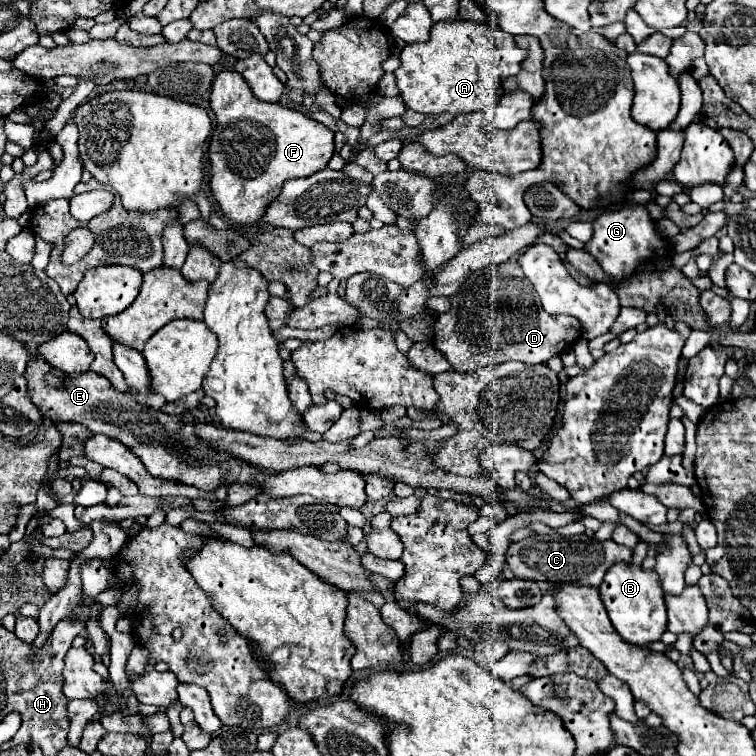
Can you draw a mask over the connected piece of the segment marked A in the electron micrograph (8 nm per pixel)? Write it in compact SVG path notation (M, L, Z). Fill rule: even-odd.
M469 20L457 22L437 22L431 28L431 40L425 44L407 44L401 54L401 66L395 70L397 88L407 108L423 114L463 114L489 110L501 98L501 82L509 76L515 76L521 70L521 60L527 56L527 50L521 50L511 34L505 34L501 28L491 28L487 24L477 24Z

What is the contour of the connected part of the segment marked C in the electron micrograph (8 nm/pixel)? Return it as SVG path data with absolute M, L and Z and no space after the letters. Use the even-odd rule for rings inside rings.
M553 534L549 538L525 538L515 542L507 550L507 566L517 578L533 580L533 582L549 582L549 584L583 584L597 588L605 576L605 572L619 560L631 562L633 552L625 546L615 544L613 540L595 540L587 534L581 536L559 536Z

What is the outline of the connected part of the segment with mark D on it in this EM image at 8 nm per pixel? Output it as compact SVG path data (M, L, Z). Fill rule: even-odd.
M517 256L501 266L487 266L487 272L473 272L461 290L453 294L451 308L435 318L433 324L433 346L449 360L453 370L471 372L483 366L497 366L509 360L519 360L525 364L545 364L551 356L559 356L571 344L581 338L581 324L573 316L549 316L541 310L541 304L535 296L531 296L531 284L525 280Z

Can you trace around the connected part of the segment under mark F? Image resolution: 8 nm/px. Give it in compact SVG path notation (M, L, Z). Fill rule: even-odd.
M223 70L213 78L211 108L217 116L217 126L209 142L209 188L221 212L235 224L255 224L263 218L267 206L281 194L283 182L299 176L311 176L323 170L335 154L333 132L327 126L307 118L299 110L285 108L273 102L261 102L249 90L249 84L235 70Z

